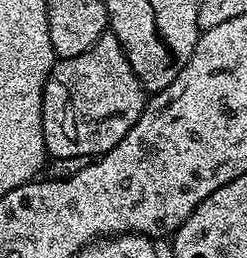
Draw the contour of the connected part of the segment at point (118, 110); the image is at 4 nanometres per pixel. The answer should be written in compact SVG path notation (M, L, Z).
M110 30L103 32L85 54L77 54L68 60L56 59L47 75L47 81L43 87L43 137L47 147L47 156L60 156L63 160L75 160L78 156L83 158L98 158L104 156L141 118L143 105L149 99L148 93L143 91L137 74L133 72L133 66L123 53L123 47L118 38Z

